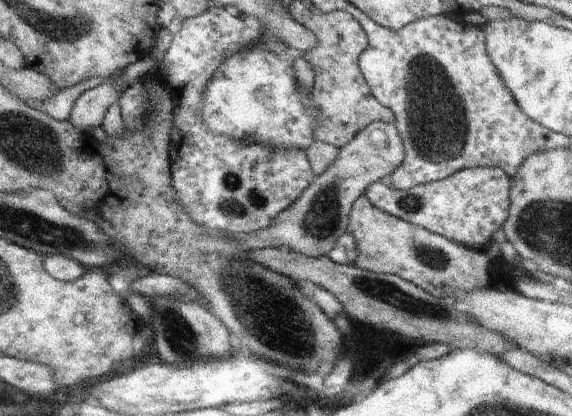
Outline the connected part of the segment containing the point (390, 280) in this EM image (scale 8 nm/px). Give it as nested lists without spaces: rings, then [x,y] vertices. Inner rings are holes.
[[[283,248],[253,249],[243,251],[239,256],[277,274],[288,276],[297,284],[305,282],[305,285],[319,285],[329,290],[344,306],[348,317],[357,318],[363,324],[393,333],[406,341],[419,341],[421,344],[447,343],[457,349],[473,348],[498,356],[517,349],[504,334],[482,327],[465,303],[455,302],[445,296],[436,297],[400,276],[366,271],[353,265],[340,265],[329,257],[308,257]]]

